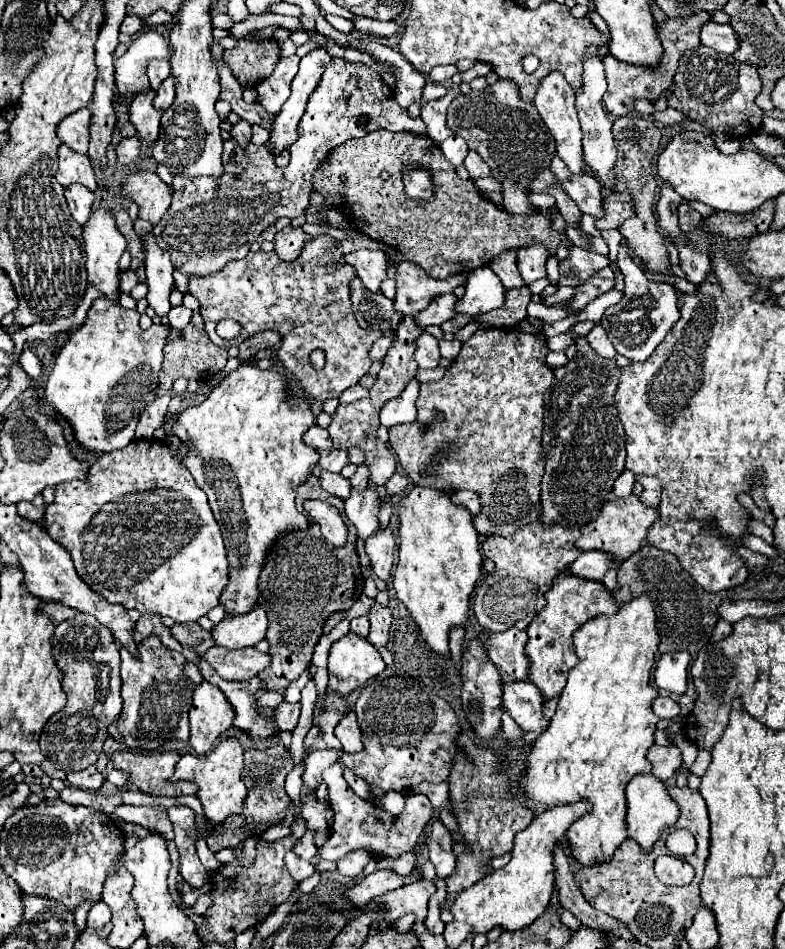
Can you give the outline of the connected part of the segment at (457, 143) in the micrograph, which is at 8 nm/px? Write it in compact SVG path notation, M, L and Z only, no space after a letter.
M448 136L442 144L440 144L440 150L444 152L444 156L448 158L450 164L454 166L460 166L468 154L468 146L464 142L464 138L460 136Z

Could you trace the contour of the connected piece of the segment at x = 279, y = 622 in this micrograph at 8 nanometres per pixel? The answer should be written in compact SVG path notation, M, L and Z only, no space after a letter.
M314 474L298 488L298 510L303 509L304 500L308 498L322 500L330 506L335 506L348 525L349 535L346 546L338 548L322 538L318 524L310 524L308 530L288 532L280 536L280 540L268 554L264 572L260 574L258 606L264 606L268 612L270 626L266 638L270 642L268 654L272 656L272 662L258 676L262 678L264 686L274 692L286 692L290 680L296 680L310 666L314 646L322 636L326 618L330 618L336 612L348 610L362 594L364 584L356 554L355 543L358 536L356 528L346 518L344 500L324 492L320 488L320 480Z

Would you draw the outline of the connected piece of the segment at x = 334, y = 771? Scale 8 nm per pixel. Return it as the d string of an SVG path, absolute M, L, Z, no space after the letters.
M340 762L328 766L322 772L322 780L328 786L328 804L334 812L334 824L332 824L332 830L330 830L330 838L318 850L322 860L336 862L338 858L346 856L352 850L368 850L374 856L384 854L384 858L398 858L404 852L410 852L414 848L414 844L418 842L418 836L424 832L424 826L432 818L430 800L424 794L414 792L412 788L402 790L406 806L398 816L392 816L388 810L376 806L374 802L366 802L366 800L358 798L352 792L352 788L348 786L348 782L344 780Z

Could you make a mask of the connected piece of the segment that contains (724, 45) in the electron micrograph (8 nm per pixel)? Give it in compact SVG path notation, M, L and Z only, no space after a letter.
M708 22L702 28L702 44L708 48L714 48L716 52L722 54L734 54L740 48L740 42L736 38L736 32L732 30L730 24L716 24L716 22Z

